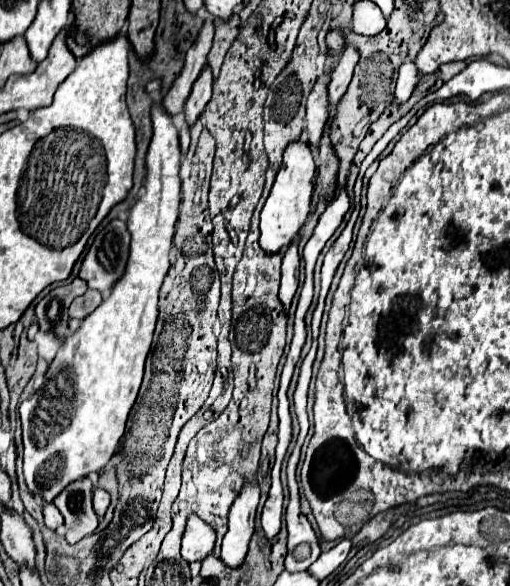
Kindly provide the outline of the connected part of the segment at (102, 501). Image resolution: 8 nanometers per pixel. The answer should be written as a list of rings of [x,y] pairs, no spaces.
[[[96,490],[94,492],[94,510],[96,510],[98,518],[104,518],[108,504],[110,504],[110,494],[106,490]]]

